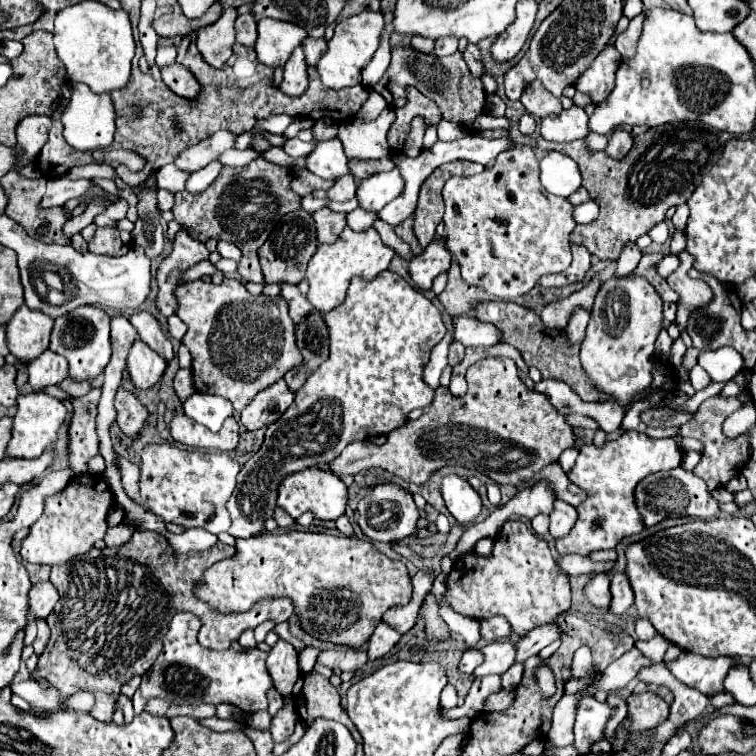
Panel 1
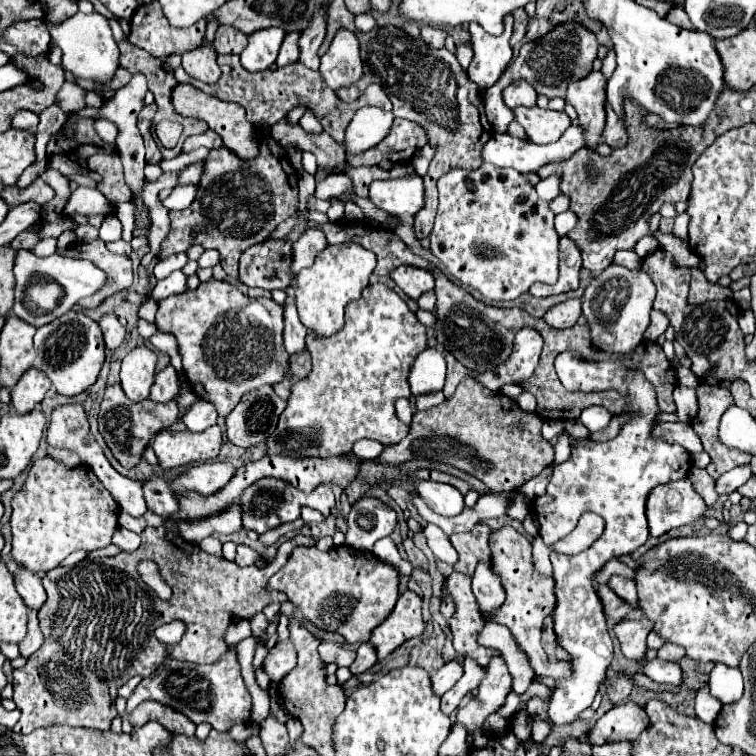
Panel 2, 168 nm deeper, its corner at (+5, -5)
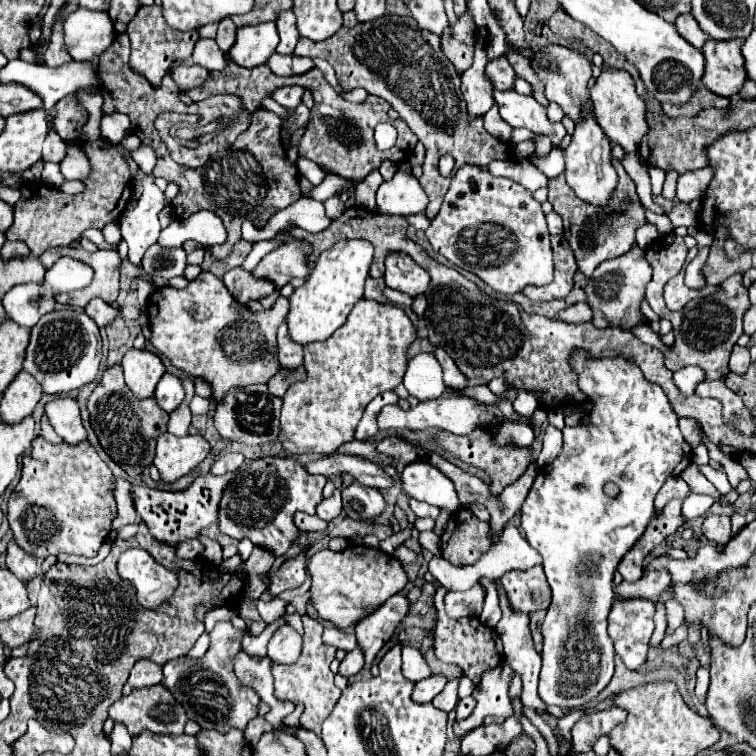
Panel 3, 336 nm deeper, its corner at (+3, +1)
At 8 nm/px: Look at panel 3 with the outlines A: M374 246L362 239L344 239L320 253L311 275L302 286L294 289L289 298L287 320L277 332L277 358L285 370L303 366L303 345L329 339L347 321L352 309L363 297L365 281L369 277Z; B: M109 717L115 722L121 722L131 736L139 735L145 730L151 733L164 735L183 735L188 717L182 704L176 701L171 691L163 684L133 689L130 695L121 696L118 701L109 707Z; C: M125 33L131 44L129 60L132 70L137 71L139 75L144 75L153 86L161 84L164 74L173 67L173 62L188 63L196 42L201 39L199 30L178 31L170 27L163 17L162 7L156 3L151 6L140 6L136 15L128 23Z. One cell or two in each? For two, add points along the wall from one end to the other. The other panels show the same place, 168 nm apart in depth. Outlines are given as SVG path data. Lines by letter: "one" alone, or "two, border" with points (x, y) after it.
A: two, border (286, 321), (289, 335), (302, 345)
B: one
C: one

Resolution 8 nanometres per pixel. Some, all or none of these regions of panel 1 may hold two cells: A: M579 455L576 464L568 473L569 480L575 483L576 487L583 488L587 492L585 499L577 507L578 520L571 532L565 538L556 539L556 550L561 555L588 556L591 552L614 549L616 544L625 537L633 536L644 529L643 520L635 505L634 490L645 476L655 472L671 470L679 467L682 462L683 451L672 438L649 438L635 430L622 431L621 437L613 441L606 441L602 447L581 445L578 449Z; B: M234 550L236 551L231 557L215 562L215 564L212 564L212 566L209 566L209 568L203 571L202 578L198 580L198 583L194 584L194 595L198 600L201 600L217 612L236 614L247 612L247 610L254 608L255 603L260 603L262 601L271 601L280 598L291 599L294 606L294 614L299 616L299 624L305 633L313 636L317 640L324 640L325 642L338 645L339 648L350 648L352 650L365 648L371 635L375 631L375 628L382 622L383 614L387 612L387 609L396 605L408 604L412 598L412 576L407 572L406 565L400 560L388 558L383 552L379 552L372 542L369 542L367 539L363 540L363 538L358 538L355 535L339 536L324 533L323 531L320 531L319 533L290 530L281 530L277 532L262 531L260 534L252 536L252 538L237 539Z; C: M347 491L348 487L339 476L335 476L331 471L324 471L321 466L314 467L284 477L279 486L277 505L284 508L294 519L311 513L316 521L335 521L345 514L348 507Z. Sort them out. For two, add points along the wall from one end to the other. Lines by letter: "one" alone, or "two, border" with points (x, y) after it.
A: one
B: one
C: one

